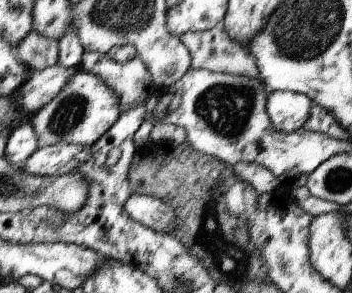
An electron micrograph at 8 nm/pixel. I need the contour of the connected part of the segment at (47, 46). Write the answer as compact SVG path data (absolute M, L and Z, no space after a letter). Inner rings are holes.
M35 30L24 37L16 52L20 61L33 70L43 70L58 63L58 41L36 33Z

